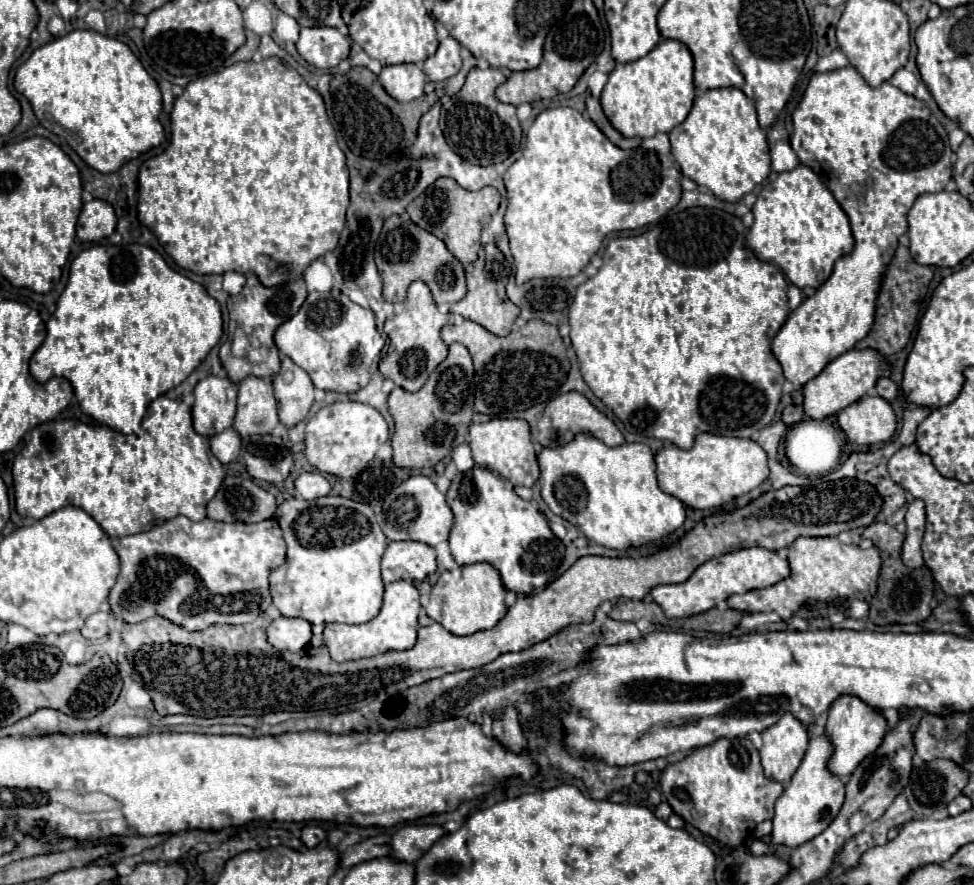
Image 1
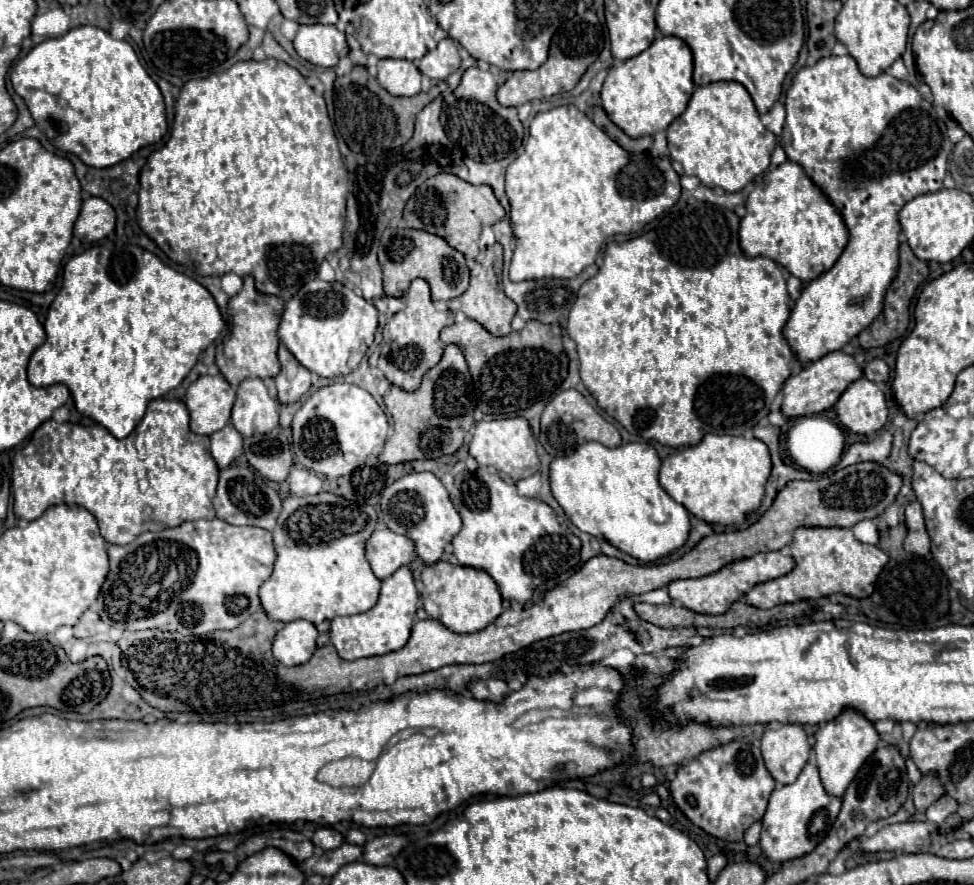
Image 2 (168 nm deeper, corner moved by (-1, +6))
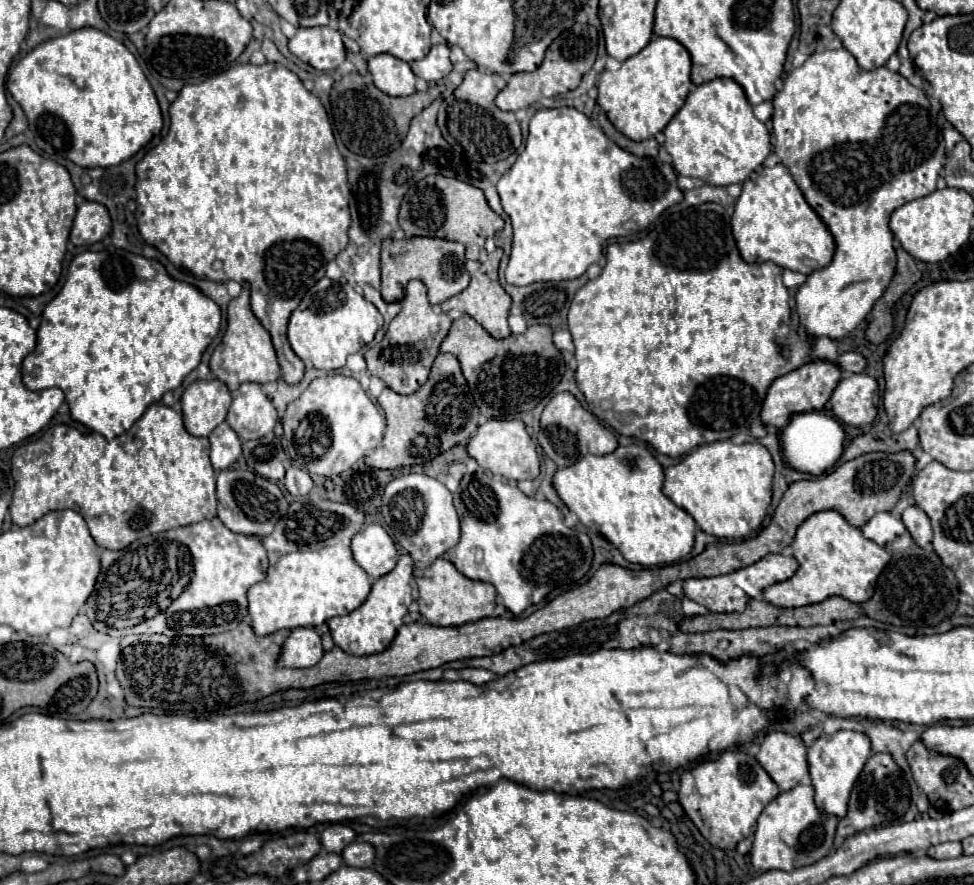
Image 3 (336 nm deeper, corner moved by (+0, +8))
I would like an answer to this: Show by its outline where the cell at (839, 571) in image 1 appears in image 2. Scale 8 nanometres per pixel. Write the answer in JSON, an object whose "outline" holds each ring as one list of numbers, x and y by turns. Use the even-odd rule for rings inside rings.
{"outline":[[797,528,791,542,795,568,775,580,753,586,745,594,745,602,755,608,773,608,785,602,817,600,831,594,847,594,853,598,867,598,875,591,881,568,889,556,871,544,861,544,853,538,849,528]]}

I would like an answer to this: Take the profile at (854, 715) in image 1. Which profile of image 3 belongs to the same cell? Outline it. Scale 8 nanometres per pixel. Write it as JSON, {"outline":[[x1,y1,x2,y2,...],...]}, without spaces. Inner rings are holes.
{"outline":[[838,730,832,736,822,736,808,748,808,768,814,786,814,802,818,810,822,810,824,814,832,814,836,818,844,818,852,786,870,754,872,748,868,736,854,730]]}

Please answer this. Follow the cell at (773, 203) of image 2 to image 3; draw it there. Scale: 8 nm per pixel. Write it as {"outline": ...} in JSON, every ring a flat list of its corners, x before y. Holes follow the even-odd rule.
{"outline":[[784,164,760,168,742,184,742,194,732,214,732,234,736,246,742,246,744,262,774,262,780,268,802,274,828,266,836,248,826,224,804,200]]}

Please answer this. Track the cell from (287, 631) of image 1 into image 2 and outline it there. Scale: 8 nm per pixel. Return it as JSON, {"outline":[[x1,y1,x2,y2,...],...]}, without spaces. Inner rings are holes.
{"outline":[[307,620,287,622,273,640,273,654,285,666,297,666,311,658,315,652,317,628]]}

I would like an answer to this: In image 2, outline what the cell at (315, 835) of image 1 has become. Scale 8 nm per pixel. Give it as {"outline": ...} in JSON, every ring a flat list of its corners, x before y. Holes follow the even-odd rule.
{"outline":[[319,828,319,830,315,830,311,840,315,846,321,846,323,850,333,850,343,844,343,834,333,828]]}

